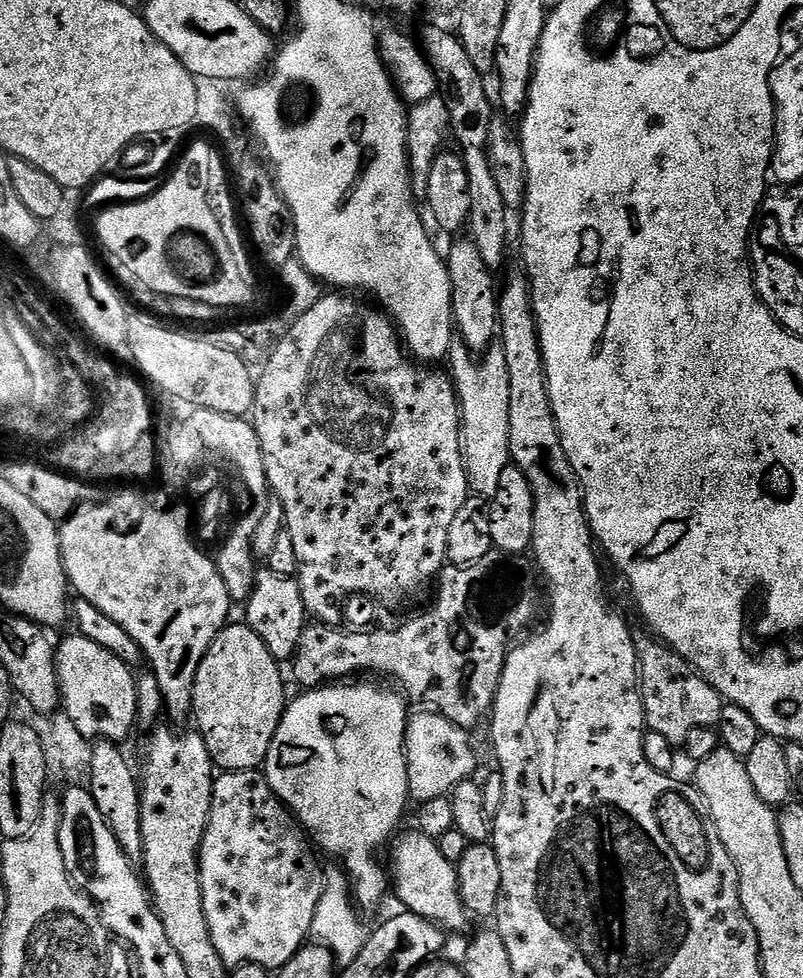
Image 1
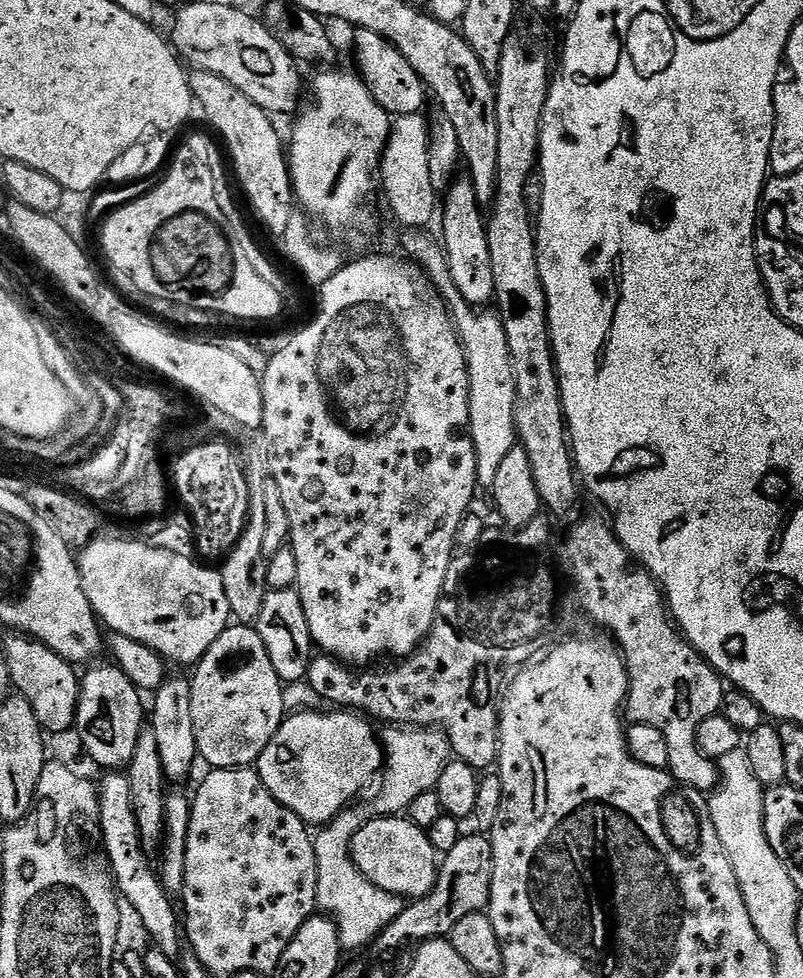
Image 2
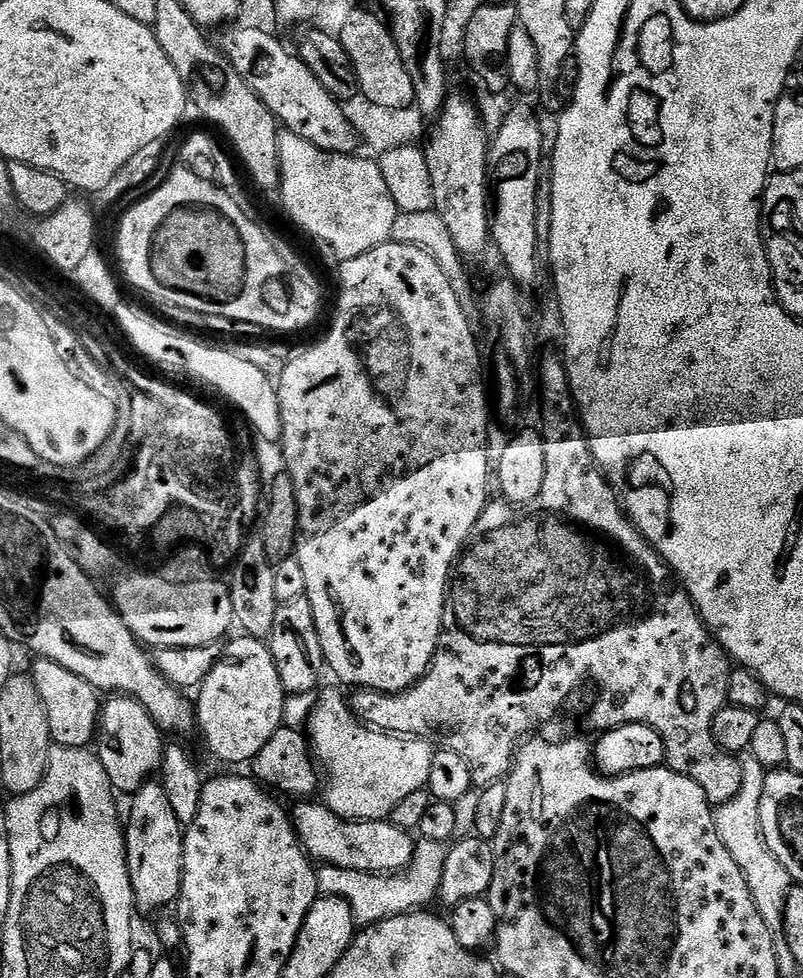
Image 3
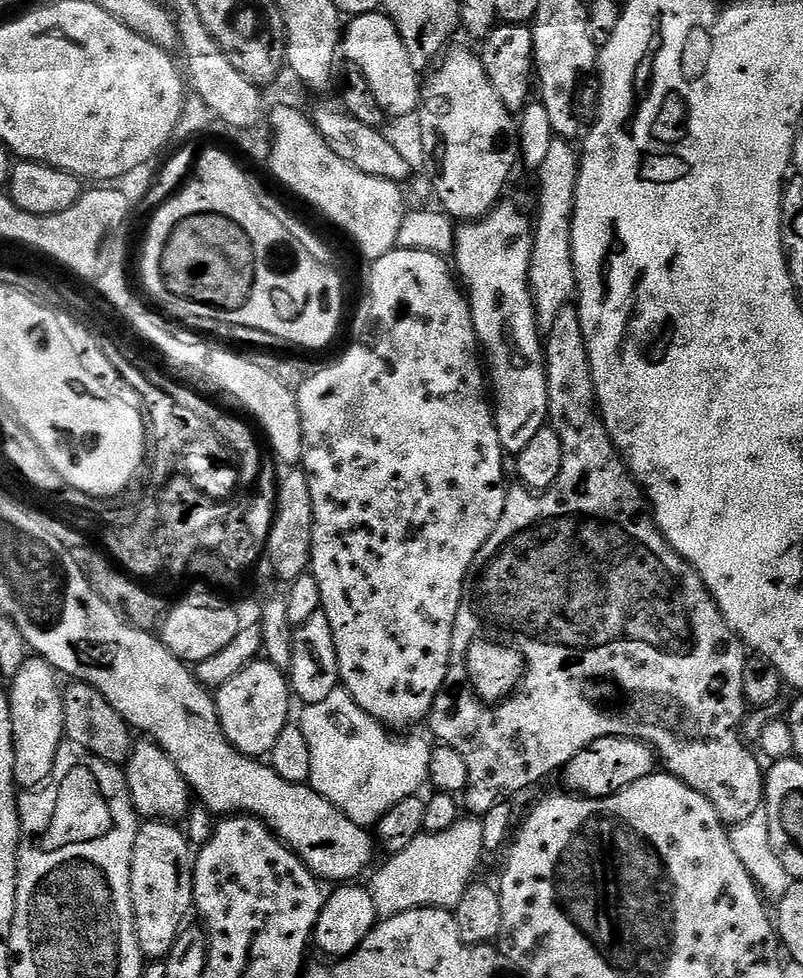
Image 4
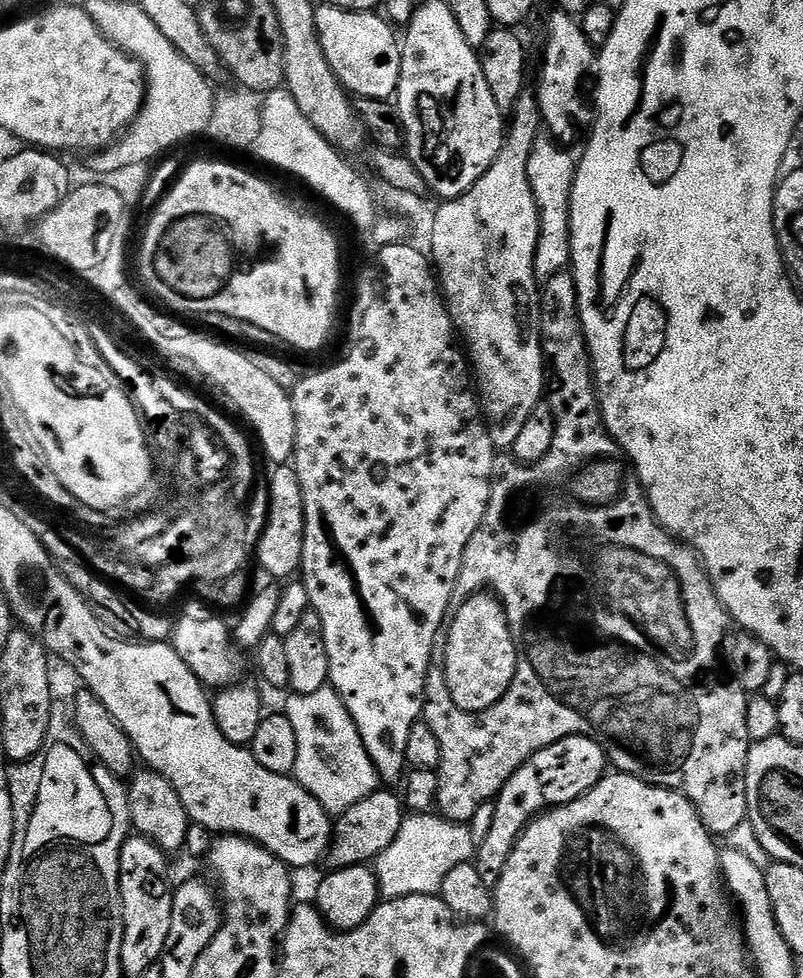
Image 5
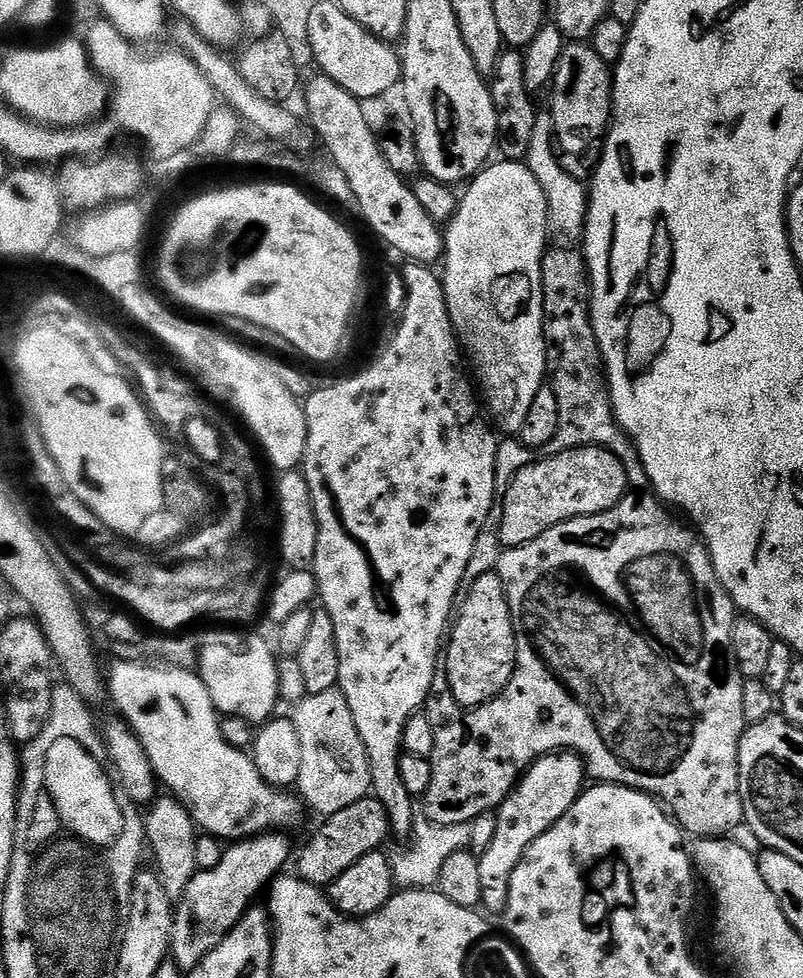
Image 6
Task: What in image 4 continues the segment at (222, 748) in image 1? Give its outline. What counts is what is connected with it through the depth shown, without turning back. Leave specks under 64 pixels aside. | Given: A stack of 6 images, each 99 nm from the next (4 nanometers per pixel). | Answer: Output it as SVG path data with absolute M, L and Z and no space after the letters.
M256 658L245 665L224 684L215 689L216 713L224 731L224 737L244 756L264 758L284 727L290 723L288 677L277 665L264 658Z

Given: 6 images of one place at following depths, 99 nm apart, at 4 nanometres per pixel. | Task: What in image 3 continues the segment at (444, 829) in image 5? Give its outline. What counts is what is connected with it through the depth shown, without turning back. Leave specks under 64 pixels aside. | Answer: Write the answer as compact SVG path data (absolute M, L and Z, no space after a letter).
M420 840L416 852L403 874L377 874L375 872L355 872L341 868L321 867L316 874L317 889L325 896L337 896L350 902L357 925L367 926L404 916L407 912L423 909L431 900L437 899L442 882L442 870L446 868L448 848L438 842Z

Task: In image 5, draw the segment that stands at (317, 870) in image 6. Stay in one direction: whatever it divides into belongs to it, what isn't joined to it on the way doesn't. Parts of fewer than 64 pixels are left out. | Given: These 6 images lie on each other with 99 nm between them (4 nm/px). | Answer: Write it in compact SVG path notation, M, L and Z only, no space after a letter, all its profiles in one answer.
M377 790L365 798L362 802L358 802L354 806L347 808L342 815L335 821L334 831L332 834L332 846L328 850L326 864L329 869L353 868L359 864L367 865L369 862L375 861L376 857L382 855L398 838L398 834L402 830L406 819L406 805L399 795L396 796L395 791Z

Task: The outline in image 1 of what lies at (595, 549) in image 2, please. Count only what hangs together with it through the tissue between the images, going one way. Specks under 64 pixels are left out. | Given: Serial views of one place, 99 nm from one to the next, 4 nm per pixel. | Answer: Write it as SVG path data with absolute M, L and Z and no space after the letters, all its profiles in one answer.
M637 639L636 654L638 657L638 667L640 670L640 683L642 685L642 695L644 697L644 719L647 727L651 731L662 734L666 742L673 746L683 745L684 739L694 727L708 727L719 725L720 712L724 709L725 701L720 693L714 691L710 682L706 682L704 677L688 664L677 652L672 651L667 644L655 639Z

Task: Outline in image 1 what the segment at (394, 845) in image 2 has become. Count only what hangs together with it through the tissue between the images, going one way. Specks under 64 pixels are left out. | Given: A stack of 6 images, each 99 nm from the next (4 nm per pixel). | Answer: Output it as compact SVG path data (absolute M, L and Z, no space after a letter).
M418 830L411 831L401 831L390 846L390 880L394 885L394 896L396 892L397 898L404 903L401 905L407 911L427 920L435 920L445 933L460 932L470 921L470 914L464 909L460 897L456 865L446 862L437 841L426 838L426 834Z

